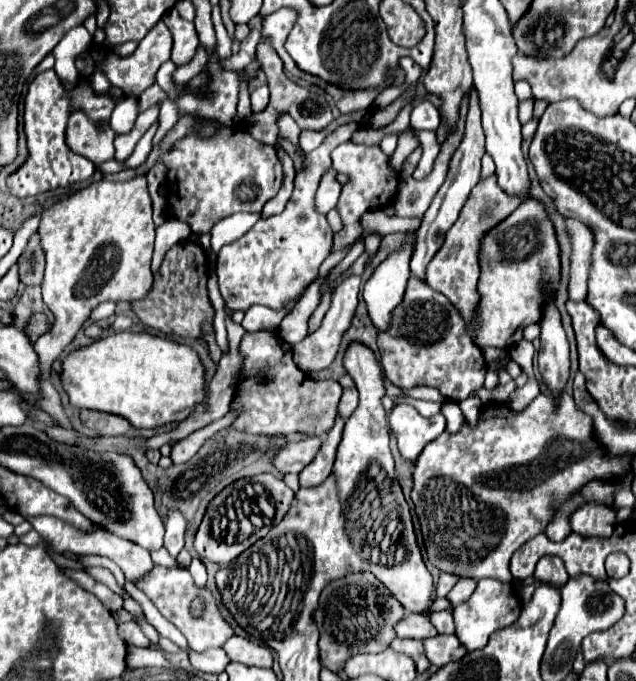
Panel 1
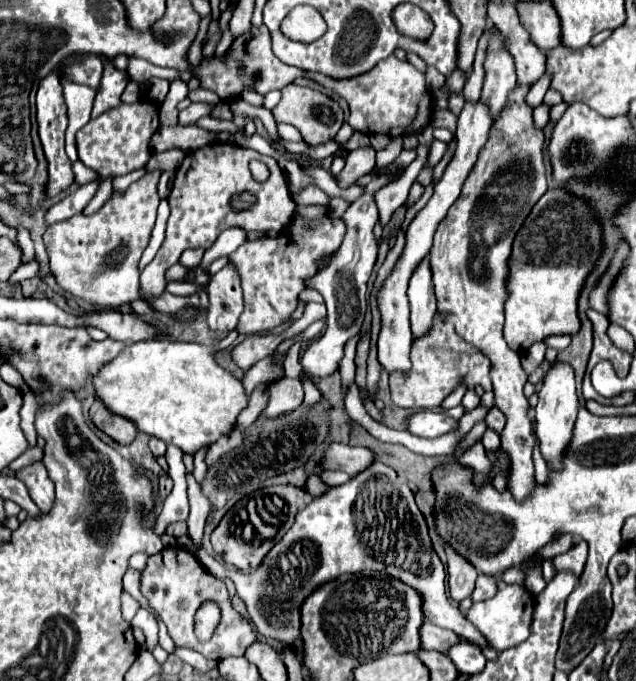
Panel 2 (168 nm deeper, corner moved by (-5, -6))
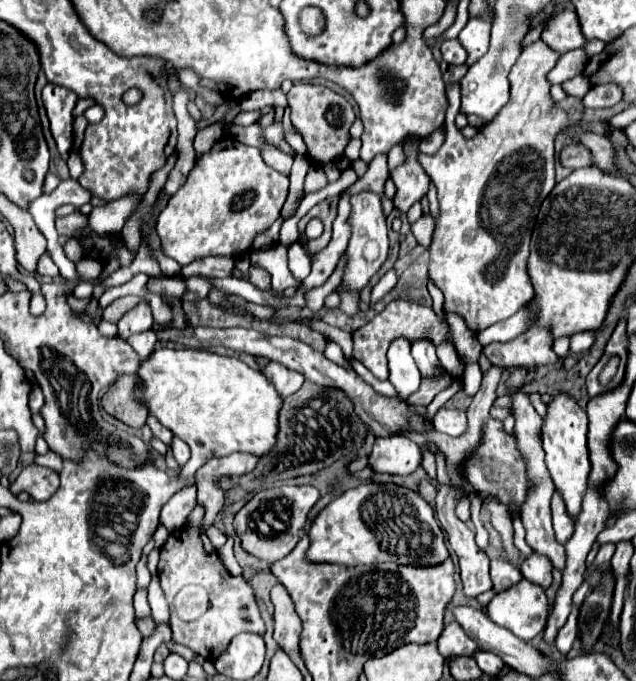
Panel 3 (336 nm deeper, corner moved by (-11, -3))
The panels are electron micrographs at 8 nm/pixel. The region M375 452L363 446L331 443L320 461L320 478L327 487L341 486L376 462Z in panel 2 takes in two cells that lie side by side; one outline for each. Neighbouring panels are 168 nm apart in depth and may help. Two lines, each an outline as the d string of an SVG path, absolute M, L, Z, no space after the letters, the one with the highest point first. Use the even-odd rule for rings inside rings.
M331 443L320 461L319 470L346 472L349 477L358 476L376 462L375 452L363 446Z
M335 470L335 471L321 471L319 472L320 478L327 487L341 486L347 483L350 479L346 472Z

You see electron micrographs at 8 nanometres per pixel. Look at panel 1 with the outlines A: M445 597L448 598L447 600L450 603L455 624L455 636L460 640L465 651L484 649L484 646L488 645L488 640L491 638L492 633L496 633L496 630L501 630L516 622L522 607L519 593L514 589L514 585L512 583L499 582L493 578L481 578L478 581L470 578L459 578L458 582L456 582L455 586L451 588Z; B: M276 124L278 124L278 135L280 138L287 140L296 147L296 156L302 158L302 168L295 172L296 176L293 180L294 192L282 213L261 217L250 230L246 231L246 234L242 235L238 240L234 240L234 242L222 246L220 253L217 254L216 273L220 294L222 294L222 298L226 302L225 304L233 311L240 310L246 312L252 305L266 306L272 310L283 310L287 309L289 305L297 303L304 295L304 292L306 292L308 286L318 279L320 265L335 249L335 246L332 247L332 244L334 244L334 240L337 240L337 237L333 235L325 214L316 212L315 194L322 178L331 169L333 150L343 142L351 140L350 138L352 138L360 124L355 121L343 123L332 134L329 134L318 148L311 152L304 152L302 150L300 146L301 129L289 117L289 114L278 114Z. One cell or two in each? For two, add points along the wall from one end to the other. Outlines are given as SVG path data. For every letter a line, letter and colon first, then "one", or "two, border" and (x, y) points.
A: two, border (477, 581), (467, 599), (451, 609)
B: one

